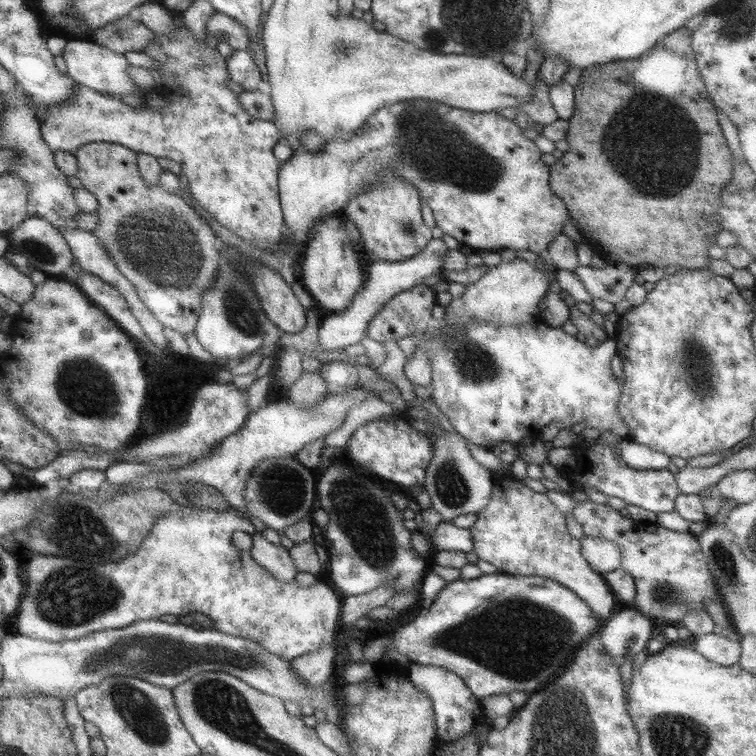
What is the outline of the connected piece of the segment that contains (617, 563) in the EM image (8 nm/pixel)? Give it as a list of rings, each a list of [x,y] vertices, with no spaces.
[[[583,536],[580,542],[581,553],[594,570],[605,573],[621,568],[621,548],[617,544],[593,536]]]

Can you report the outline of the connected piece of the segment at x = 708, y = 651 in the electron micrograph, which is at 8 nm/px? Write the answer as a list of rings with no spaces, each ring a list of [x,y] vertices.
[[[714,633],[696,638],[693,649],[719,666],[736,665],[741,658],[741,643]]]

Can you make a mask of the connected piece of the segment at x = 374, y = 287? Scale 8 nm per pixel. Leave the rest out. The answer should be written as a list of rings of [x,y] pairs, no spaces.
[[[433,238],[418,254],[403,261],[373,261],[366,268],[367,280],[364,287],[354,297],[354,301],[346,310],[333,312],[319,325],[320,348],[326,351],[344,350],[352,344],[358,344],[365,337],[365,332],[371,318],[374,318],[380,309],[396,294],[423,284],[424,279],[444,271],[443,258],[450,252],[441,238]]]

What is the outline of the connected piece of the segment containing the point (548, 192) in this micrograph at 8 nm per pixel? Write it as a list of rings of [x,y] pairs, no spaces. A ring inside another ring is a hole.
[[[425,98],[404,99],[400,102],[392,103],[388,106],[381,106],[374,114],[368,117],[359,129],[353,130],[349,137],[341,139],[328,140],[320,152],[309,152],[304,147],[298,148],[293,152],[292,157],[286,162],[280,162],[280,170],[278,172],[279,196],[281,197],[281,208],[283,212],[284,230],[281,243],[273,248],[262,248],[267,253],[289,253],[289,250],[294,247],[295,254],[300,257],[302,250],[304,250],[306,234],[326,216],[341,212],[341,210],[348,205],[350,200],[358,197],[360,193],[368,191],[370,187],[378,185],[378,171],[392,171],[396,173],[402,181],[406,181],[418,191],[420,199],[424,200],[426,204],[432,209],[434,219],[436,219],[437,226],[446,234],[453,236],[462,245],[468,245],[478,250],[497,251],[501,247],[507,247],[510,250],[531,250],[532,252],[545,253],[549,244],[556,238],[558,233],[562,233],[562,229],[566,221],[570,218],[568,208],[564,201],[550,188],[550,165],[542,162],[542,152],[536,146],[534,140],[524,135],[515,121],[509,118],[500,116],[495,111],[490,112],[474,112],[471,110],[464,110],[454,108],[453,106],[444,104],[443,102],[433,101]]]

